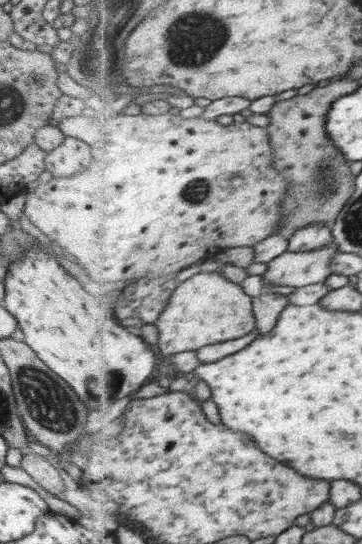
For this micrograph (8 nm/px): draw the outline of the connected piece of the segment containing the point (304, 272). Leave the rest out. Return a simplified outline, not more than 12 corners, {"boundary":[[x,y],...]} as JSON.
{"boundary":[[336,242],[308,252],[286,251],[264,278],[295,290],[324,283]]}

